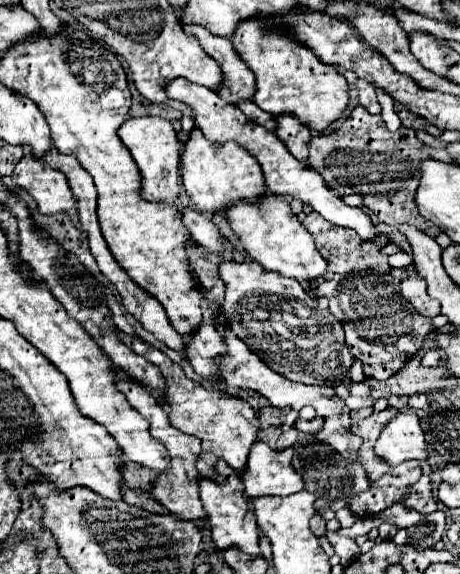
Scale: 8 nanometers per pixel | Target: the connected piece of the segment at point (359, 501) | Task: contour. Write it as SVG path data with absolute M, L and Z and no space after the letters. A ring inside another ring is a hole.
M377 458L359 460L371 480L367 492L355 496L349 504L349 510L355 516L367 518L387 510L389 506L403 502L409 496L409 488L421 478L422 470L417 460L403 462L396 467L387 466Z

